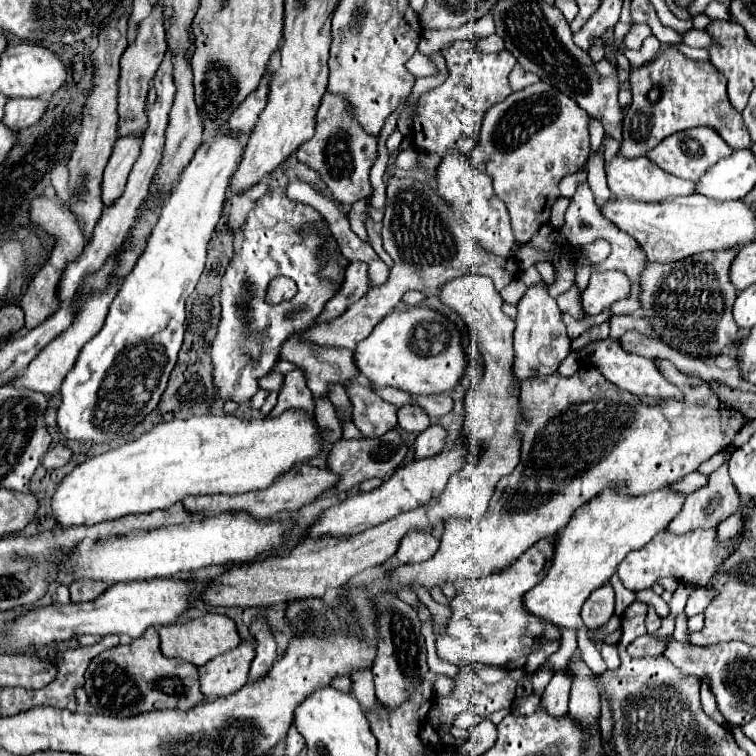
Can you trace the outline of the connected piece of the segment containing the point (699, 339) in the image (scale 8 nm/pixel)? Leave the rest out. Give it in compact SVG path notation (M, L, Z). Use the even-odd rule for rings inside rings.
M738 249L706 251L666 265L646 259L638 293L642 315L672 349L694 359L710 359L732 351L734 341L742 341L730 313L738 295L734 285L730 285L730 265L736 255Z

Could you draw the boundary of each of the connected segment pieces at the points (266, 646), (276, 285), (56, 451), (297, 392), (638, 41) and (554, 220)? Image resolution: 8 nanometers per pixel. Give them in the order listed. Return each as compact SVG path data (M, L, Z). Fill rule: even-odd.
M254 619L254 623L250 625L250 631L258 643L256 659L252 661L252 667L250 667L250 681L258 681L272 669L272 665L276 661L276 643L274 643L268 623L264 619Z
M276 277L270 283L270 289L266 293L266 301L270 301L270 305L278 305L282 301L290 301L294 295L296 295L294 281L290 281L288 277Z
M52 445L52 447L48 449L48 453L44 455L44 459L42 459L42 465L44 465L46 469L62 467L62 465L68 463L70 455L72 455L72 451L70 451L68 447L64 447L64 445Z
M296 367L294 371L284 375L284 385L278 393L278 403L272 409L272 417L280 415L286 409L306 409L306 411L314 411L314 403L312 403L312 393L310 389L306 389L306 373L302 373L300 367Z
M634 23L632 29L630 29L630 33L628 33L626 39L624 39L626 47L638 51L640 45L642 45L642 41L644 41L644 37L646 37L646 31L650 33L650 27L648 27L648 25L644 25L644 23Z
M558 199L558 207L552 207L552 215L550 215L550 223L556 231L562 229L562 217L566 215L566 207L568 207L568 201L566 199Z

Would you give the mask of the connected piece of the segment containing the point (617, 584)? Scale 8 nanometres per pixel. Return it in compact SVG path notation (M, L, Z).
M616 575L610 579L610 585L612 585L614 591L616 591L616 615L622 615L622 611L624 611L630 603L636 601L636 595L634 595L634 591L628 591L628 589L622 585L622 581L618 581Z

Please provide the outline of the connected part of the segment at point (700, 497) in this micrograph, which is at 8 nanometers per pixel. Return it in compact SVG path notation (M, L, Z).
M722 465L708 479L708 485L690 493L682 513L668 525L670 533L680 535L690 529L710 529L738 511L738 491L728 475L728 465Z

